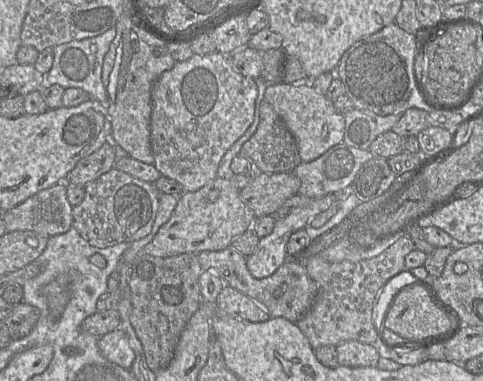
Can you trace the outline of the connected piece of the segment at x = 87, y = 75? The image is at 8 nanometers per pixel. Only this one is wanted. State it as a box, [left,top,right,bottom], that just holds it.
[43,27,116,110]

